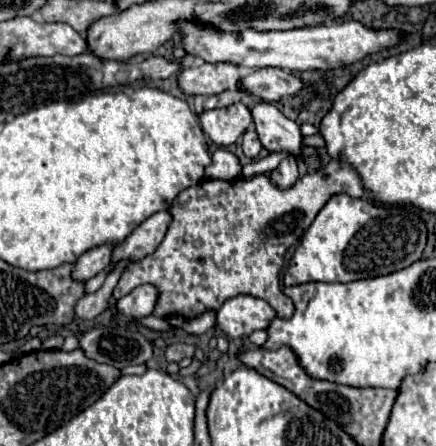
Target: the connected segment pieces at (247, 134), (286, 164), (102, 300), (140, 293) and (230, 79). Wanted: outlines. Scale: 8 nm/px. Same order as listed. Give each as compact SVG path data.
M248 127L248 129L244 131L244 135L242 135L242 151L244 151L244 155L250 157L250 159L256 159L256 157L260 155L262 143L260 143L254 127Z
M290 155L286 157L274 171L270 171L270 181L278 187L278 189L288 189L298 181L298 167L296 167L296 159Z
M120 261L120 263L114 267L114 271L106 277L104 285L102 285L96 293L84 295L84 297L80 297L80 299L76 301L74 313L76 313L80 319L94 319L96 315L100 315L102 311L108 309L108 297L112 295L112 289L116 287L116 283L118 283L118 279L120 279L120 273L122 273L122 269L124 269L126 265L128 265L128 261Z
M140 285L116 301L116 307L120 313L124 313L126 317L138 317L138 319L150 315L154 305L156 305L156 287L152 285Z
M204 63L178 73L178 87L184 95L218 95L238 87L238 67L232 63Z

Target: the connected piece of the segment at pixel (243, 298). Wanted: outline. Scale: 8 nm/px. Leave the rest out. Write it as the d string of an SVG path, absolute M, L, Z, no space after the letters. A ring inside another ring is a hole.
M238 295L216 311L216 327L230 339L246 337L256 329L266 329L274 319L272 307L264 299L252 295Z

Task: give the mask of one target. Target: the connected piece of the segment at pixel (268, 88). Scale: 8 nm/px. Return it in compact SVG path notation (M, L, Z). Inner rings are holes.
M264 67L254 71L242 81L242 87L264 99L264 101L280 101L284 95L298 95L304 87L302 79L296 77L292 71L276 69L276 67Z

